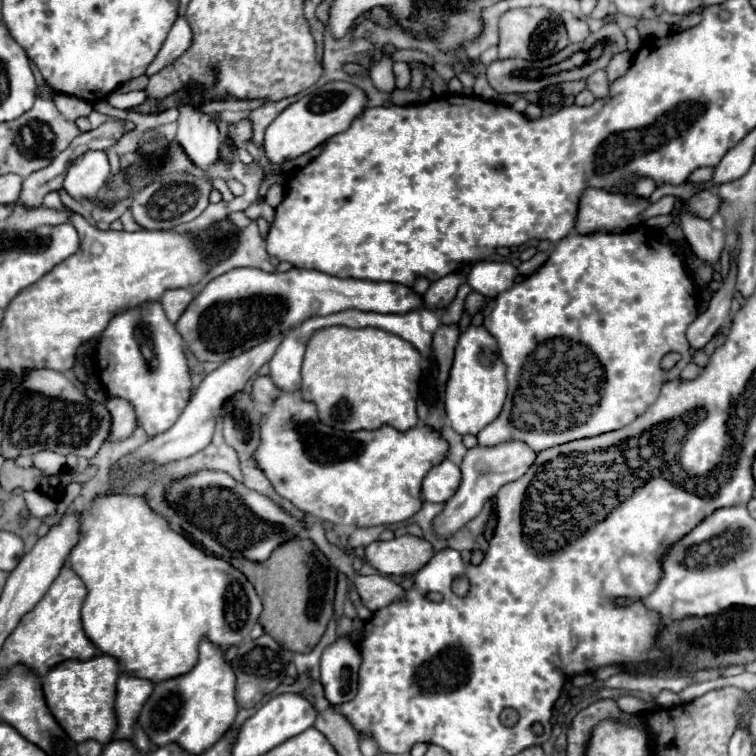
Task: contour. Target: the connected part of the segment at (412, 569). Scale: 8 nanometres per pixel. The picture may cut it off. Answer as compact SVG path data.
M402 535L392 541L374 541L366 547L366 561L382 575L414 575L434 555L432 543L424 537Z

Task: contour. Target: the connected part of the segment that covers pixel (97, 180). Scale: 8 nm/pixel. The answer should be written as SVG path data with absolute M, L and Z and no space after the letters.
M88 151L70 165L64 189L78 201L90 201L98 195L110 175L110 163L106 151Z

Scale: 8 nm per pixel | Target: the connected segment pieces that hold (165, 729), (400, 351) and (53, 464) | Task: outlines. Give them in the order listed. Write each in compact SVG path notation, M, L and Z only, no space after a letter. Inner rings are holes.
M202 639L198 647L198 663L188 673L154 683L154 691L146 699L138 723L154 745L162 747L174 741L188 753L200 755L232 727L238 713L234 687L236 675L232 665L226 661L226 649Z
M342 325L318 329L312 333L306 355L302 363L302 397L316 405L320 421L332 425L340 431L360 431L360 429L380 429L382 425L392 425L398 431L408 431L418 425L416 399L418 399L418 379L420 379L420 355L404 339L374 327L348 329Z
M40 451L32 455L32 467L38 469L42 477L52 477L56 473L64 473L66 457L54 451Z

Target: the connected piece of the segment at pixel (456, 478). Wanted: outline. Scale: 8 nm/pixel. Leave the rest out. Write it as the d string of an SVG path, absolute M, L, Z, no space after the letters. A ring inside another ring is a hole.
M444 459L436 467L432 467L430 473L426 475L422 495L426 501L444 503L452 497L452 493L456 493L458 487L460 487L460 467Z

